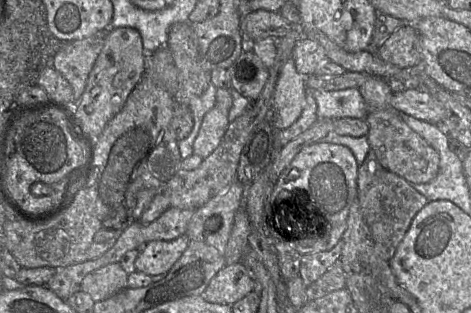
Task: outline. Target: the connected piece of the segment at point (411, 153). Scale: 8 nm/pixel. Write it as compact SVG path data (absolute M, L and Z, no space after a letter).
M372 76L359 88L367 105L366 121L369 125L367 134L370 148L380 164L389 171L404 178L411 184L428 183L433 180L440 166L438 152L401 118L391 104L393 91L386 79Z

